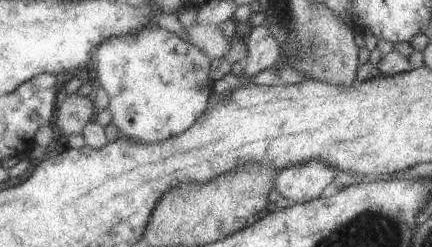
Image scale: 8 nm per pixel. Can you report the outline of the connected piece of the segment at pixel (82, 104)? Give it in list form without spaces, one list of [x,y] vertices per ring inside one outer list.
[[[76,94],[68,95],[61,103],[57,112],[55,126],[59,133],[69,136],[72,133],[84,134],[100,112],[90,97]]]

